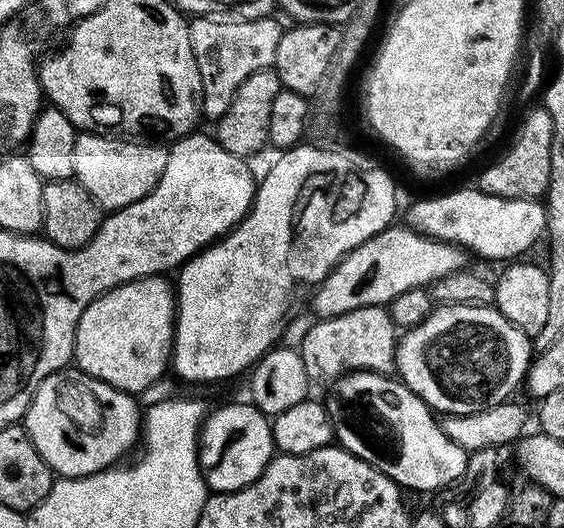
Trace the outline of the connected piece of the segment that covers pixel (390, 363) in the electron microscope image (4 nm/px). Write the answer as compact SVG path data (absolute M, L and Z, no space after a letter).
M363 306L333 318L320 318L306 333L298 349L306 376L313 383L335 384L346 374L368 370L371 374L391 375L396 369L398 328L383 306Z

